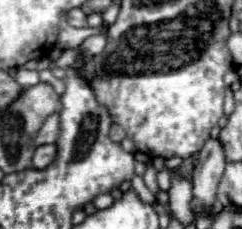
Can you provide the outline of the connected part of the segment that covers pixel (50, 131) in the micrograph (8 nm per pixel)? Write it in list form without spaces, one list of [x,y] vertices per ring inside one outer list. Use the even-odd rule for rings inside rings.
[[[52,114],[46,118],[44,126],[40,128],[40,132],[36,136],[36,146],[54,144],[58,140],[58,136],[60,136],[60,118],[58,118],[58,114]]]

